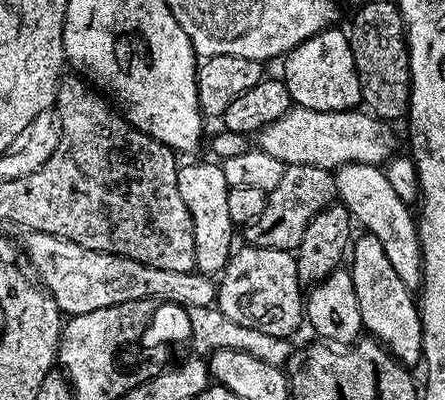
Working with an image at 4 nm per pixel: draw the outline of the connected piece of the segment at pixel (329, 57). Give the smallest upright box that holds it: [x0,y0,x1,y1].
[282,28,361,112]

